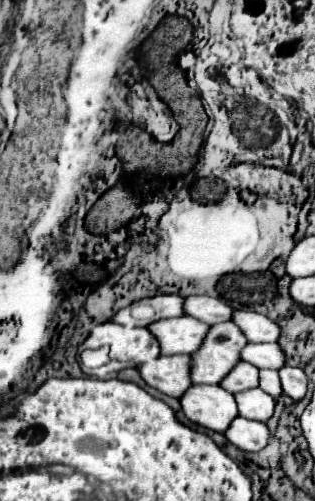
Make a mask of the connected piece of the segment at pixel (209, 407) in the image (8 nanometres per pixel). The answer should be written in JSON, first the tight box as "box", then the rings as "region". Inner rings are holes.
{"box":[181,385,239,433],"region":[[[193,385],[183,397],[181,407],[191,423],[225,433],[239,415],[235,397],[219,385]]]}

